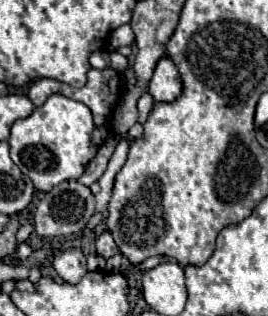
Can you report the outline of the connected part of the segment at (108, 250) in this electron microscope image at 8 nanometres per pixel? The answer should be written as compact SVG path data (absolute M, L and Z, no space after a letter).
M103 232L103 234L97 238L97 254L107 260L107 258L111 258L115 252L117 252L117 246L115 246L111 234L109 234L109 232Z

